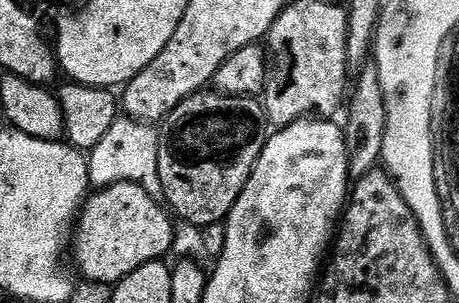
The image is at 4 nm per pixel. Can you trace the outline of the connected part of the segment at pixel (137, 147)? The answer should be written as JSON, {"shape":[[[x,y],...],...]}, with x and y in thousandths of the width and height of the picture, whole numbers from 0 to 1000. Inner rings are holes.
{"shape":[[[257,380],[222,459],[190,502],[194,607],[218,620],[248,601],[292,601],[312,617],[331,657],[355,667],[353,611],[344,587],[342,446],[342,422],[325,403]]]}

